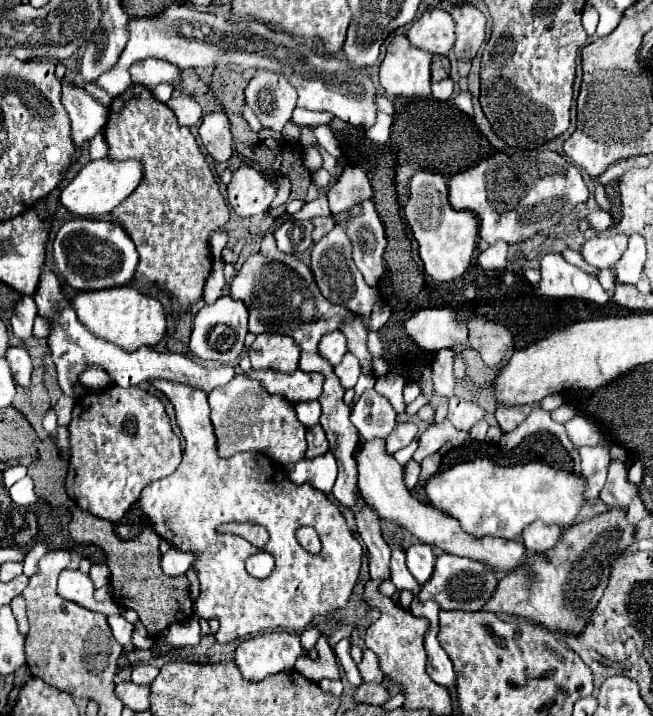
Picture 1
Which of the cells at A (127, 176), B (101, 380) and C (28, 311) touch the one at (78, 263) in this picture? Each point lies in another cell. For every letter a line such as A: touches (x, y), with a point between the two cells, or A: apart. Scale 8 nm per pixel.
A: touches (87, 216)
B: apart
C: apart

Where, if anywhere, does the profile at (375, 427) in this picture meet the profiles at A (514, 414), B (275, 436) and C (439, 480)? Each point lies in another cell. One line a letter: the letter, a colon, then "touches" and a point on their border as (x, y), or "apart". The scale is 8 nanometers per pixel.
A: apart
B: apart
C: apart

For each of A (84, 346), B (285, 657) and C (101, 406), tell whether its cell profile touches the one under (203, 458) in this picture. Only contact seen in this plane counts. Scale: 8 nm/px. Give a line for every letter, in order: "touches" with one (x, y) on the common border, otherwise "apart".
A: touches (180, 383)
B: touches (271, 630)
C: touches (160, 478)

